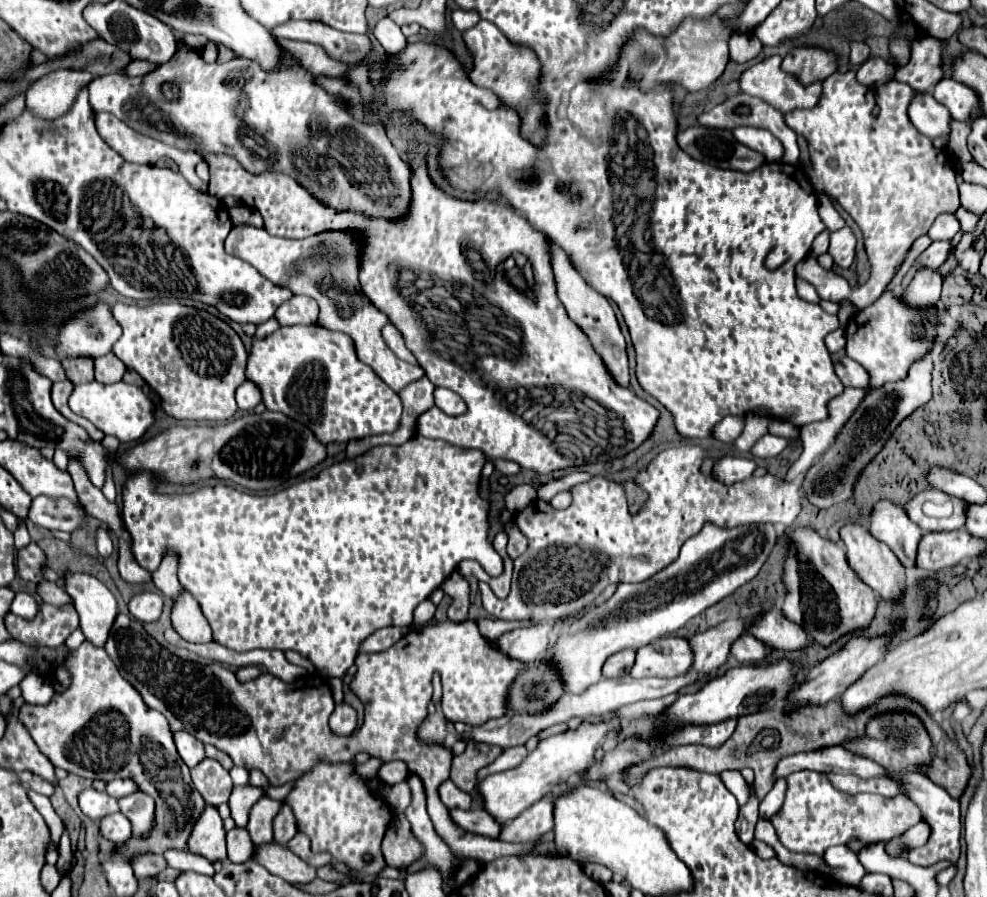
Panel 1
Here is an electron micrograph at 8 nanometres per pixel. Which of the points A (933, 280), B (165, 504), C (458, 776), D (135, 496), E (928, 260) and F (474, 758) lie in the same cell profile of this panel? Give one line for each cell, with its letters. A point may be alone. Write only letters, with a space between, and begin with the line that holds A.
A
B D
C F
E

